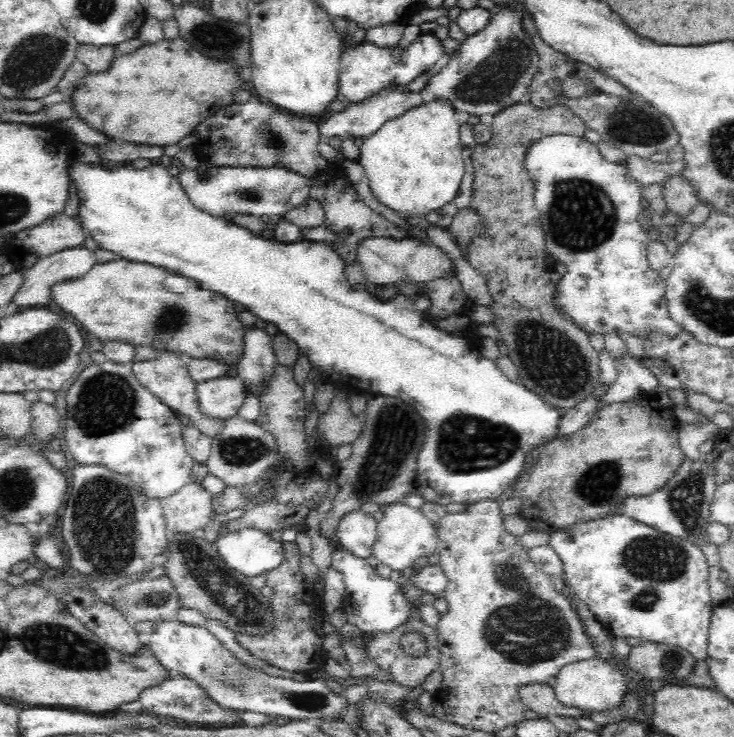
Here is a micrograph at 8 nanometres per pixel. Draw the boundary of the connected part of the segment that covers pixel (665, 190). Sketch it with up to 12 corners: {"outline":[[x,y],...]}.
{"outline":[[690,179],[661,182],[669,210],[681,222],[696,206],[698,189]]}

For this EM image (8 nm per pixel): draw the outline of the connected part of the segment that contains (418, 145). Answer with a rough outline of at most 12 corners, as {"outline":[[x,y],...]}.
{"outline":[[450,99],[364,137],[358,163],[404,218],[456,196],[465,165]]}

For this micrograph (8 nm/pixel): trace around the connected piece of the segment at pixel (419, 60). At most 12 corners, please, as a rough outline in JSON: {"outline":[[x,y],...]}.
{"outline":[[421,35],[406,50],[370,43],[343,52],[338,96],[404,88],[444,56]]}

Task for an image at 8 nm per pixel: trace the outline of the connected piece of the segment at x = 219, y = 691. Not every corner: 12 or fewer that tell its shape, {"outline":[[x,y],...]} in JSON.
{"outline":[[207,628],[146,637],[167,671],[226,710],[317,721],[348,701],[240,661]]}

